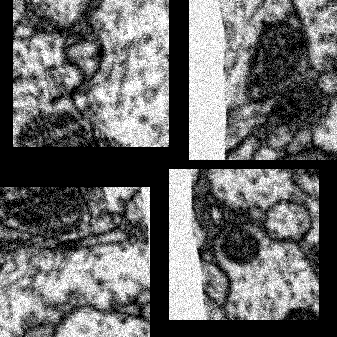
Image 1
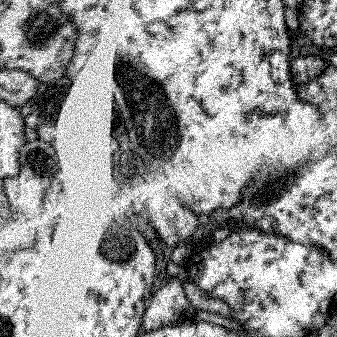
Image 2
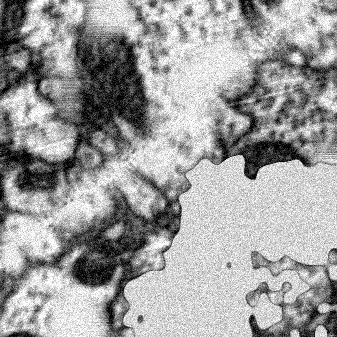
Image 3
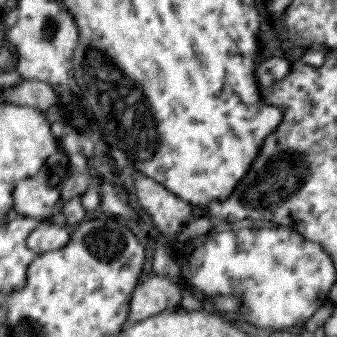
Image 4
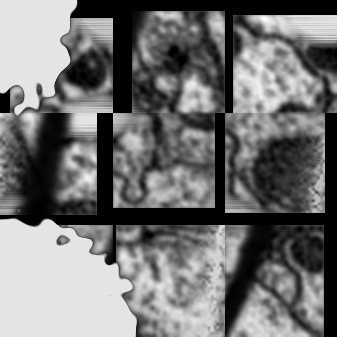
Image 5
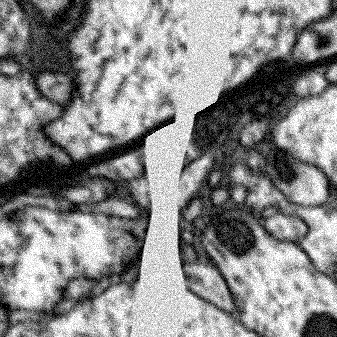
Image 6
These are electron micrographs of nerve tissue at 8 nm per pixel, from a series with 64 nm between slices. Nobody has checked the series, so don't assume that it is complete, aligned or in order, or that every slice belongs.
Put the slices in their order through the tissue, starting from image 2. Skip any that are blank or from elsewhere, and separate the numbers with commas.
2, 4, 6, 3, 1, 5

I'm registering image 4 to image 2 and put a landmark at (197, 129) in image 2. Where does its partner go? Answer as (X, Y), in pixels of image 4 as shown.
(176, 131)

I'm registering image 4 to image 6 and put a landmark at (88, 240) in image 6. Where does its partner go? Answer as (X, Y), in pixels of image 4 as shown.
(229, 258)

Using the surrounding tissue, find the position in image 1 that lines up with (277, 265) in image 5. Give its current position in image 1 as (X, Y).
(213, 265)

